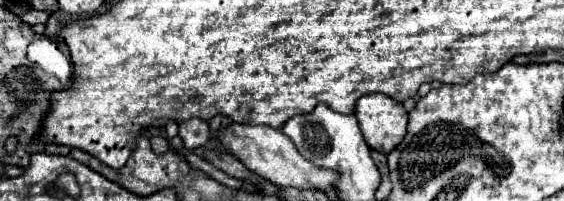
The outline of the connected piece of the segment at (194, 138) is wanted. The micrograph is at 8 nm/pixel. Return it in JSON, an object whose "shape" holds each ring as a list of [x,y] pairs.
{"shape":[[[192,117],[190,121],[184,121],[178,125],[178,135],[182,137],[184,141],[184,147],[186,149],[198,149],[198,147],[204,147],[210,139],[210,129],[208,129],[208,121],[202,121],[202,119],[196,119]]]}

